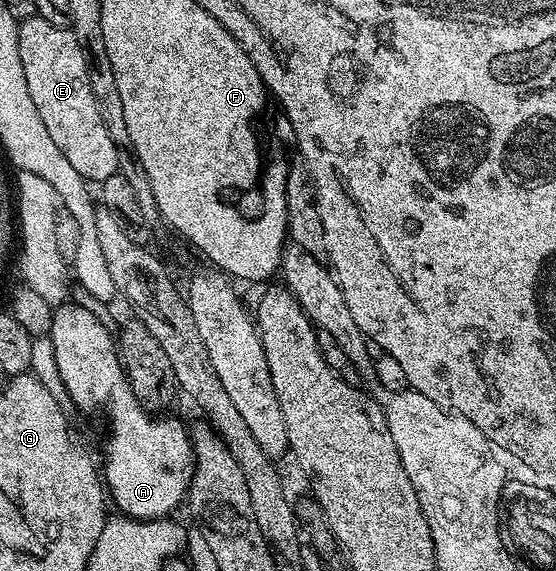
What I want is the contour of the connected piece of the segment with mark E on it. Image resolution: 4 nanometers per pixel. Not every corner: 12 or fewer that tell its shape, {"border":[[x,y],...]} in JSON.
{"border":[[19,25],[29,105],[87,183],[119,173],[73,30]]}

